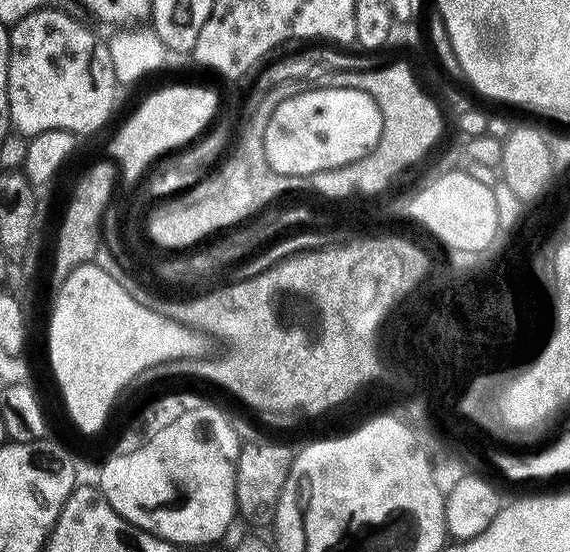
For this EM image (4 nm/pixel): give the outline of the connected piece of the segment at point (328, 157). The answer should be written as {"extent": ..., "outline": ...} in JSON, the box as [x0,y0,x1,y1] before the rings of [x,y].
{"extent":[264,88,381,178],"outline":[[[310,88],[280,102],[280,106],[272,110],[264,130],[264,154],[268,158],[268,166],[272,166],[278,176],[305,178],[320,170],[332,170],[356,162],[376,146],[381,133],[380,110],[368,94],[355,88]]]}

